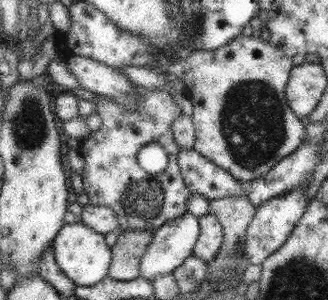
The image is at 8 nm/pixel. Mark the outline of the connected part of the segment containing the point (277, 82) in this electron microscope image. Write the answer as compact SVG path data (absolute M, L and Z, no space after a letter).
M238 36L231 44L214 51L199 50L188 58L173 60L167 72L184 81L193 103L192 118L196 128L195 149L222 166L237 179L247 182L265 175L278 161L300 148L304 127L286 100L286 83L294 66L281 50L260 38Z

